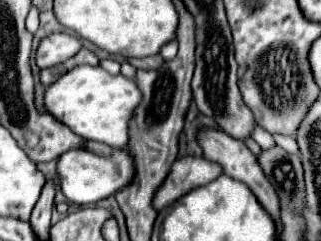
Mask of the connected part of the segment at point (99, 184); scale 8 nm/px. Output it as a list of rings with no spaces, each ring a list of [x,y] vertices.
[[[71,149],[59,159],[59,185],[69,203],[91,205],[101,199],[115,195],[119,189],[125,189],[135,179],[135,163],[133,157],[125,153],[125,149],[117,149],[111,155],[103,157],[85,149]]]

